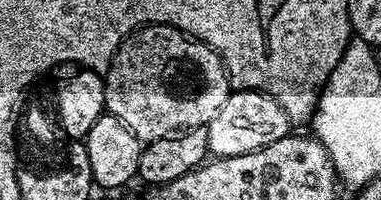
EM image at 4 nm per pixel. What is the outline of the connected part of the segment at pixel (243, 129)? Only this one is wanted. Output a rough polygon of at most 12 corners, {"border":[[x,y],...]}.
{"border":[[231,91],[205,125],[209,155],[252,154],[291,135],[284,106]]}

